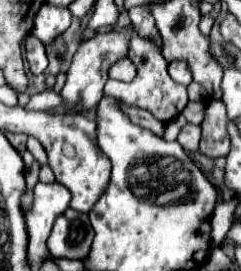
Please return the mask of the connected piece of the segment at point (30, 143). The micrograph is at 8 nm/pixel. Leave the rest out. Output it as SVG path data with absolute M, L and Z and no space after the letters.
M28 137L28 141L26 141L26 149L34 155L34 159L38 161L38 163L46 163L46 153L44 153L44 147L34 139L34 137Z

